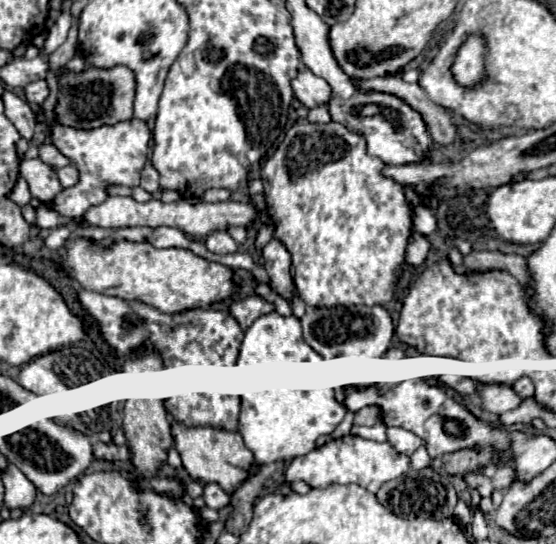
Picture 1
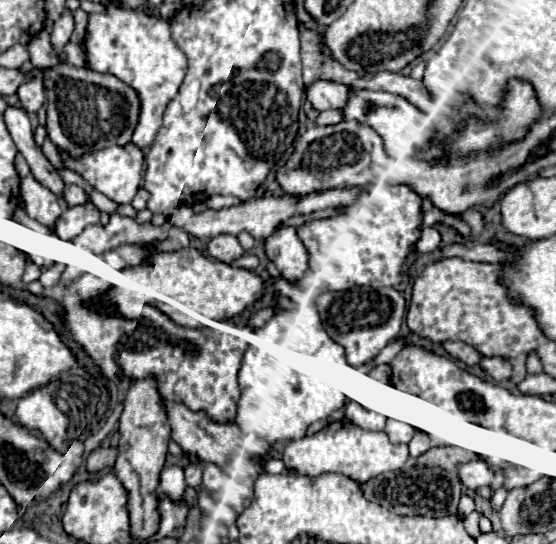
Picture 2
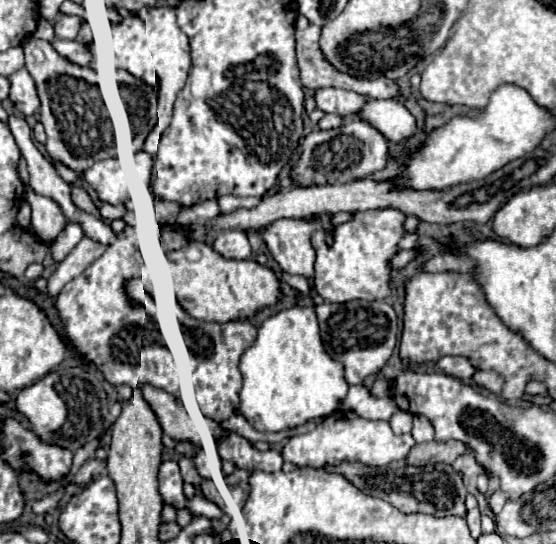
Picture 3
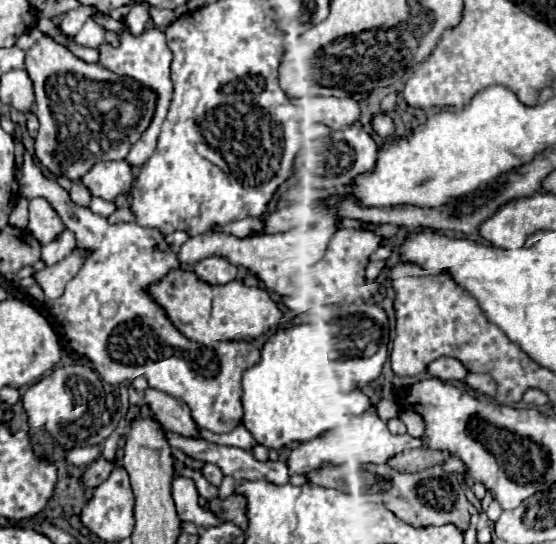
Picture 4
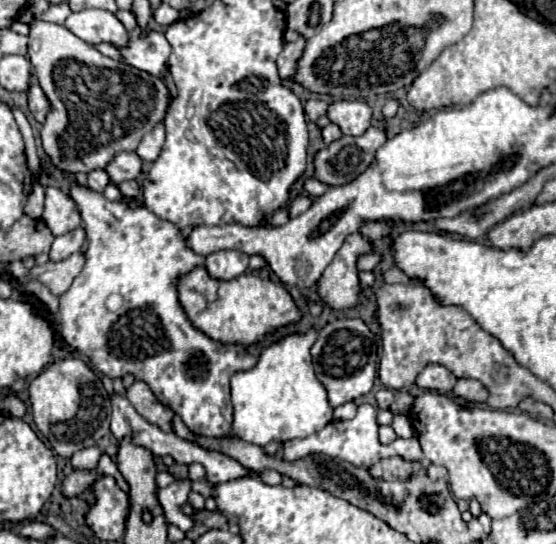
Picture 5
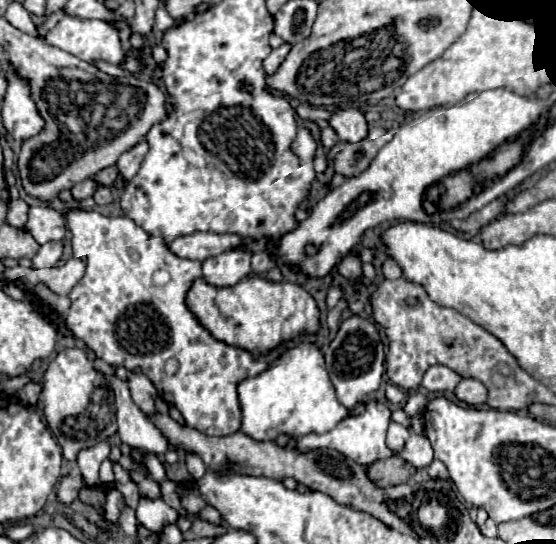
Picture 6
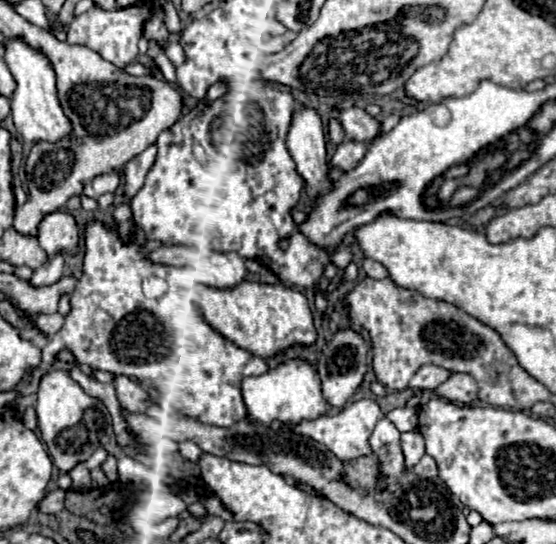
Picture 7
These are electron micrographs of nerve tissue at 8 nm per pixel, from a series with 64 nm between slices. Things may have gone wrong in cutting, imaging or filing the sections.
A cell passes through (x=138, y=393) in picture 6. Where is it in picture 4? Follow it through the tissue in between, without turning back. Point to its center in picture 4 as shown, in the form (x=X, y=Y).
(x=174, y=415)

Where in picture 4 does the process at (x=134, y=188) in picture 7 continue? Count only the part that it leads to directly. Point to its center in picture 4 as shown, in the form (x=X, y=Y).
(x=147, y=59)

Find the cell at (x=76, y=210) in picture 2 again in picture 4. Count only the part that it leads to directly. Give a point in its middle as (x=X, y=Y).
(x=60, y=250)

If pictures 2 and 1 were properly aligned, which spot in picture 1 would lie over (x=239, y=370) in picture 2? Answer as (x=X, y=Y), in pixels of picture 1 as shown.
(x=232, y=357)

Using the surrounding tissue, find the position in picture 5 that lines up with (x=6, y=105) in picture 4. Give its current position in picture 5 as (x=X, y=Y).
(x=12, y=89)

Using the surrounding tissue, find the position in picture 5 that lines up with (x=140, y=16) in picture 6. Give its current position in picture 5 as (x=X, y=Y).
(x=150, y=9)

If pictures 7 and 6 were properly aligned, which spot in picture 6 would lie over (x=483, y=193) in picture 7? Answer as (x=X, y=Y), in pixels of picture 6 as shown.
(x=476, y=200)

